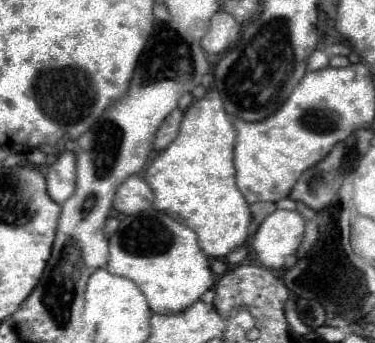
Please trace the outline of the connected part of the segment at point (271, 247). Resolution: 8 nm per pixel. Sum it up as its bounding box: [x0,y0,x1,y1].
[253,210,303,268]

